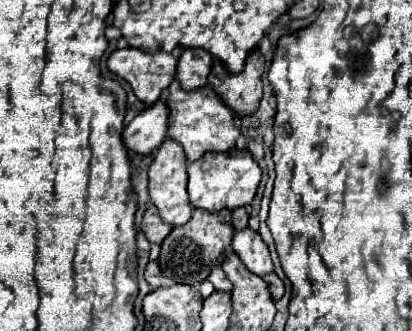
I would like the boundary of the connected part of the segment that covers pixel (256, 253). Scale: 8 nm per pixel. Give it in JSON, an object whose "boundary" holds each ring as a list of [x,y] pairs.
{"boundary":[[[241,229],[233,235],[231,243],[233,251],[239,255],[239,259],[245,263],[247,269],[251,269],[257,275],[265,275],[273,271],[273,261],[269,255],[269,249],[261,235],[253,229]]]}

